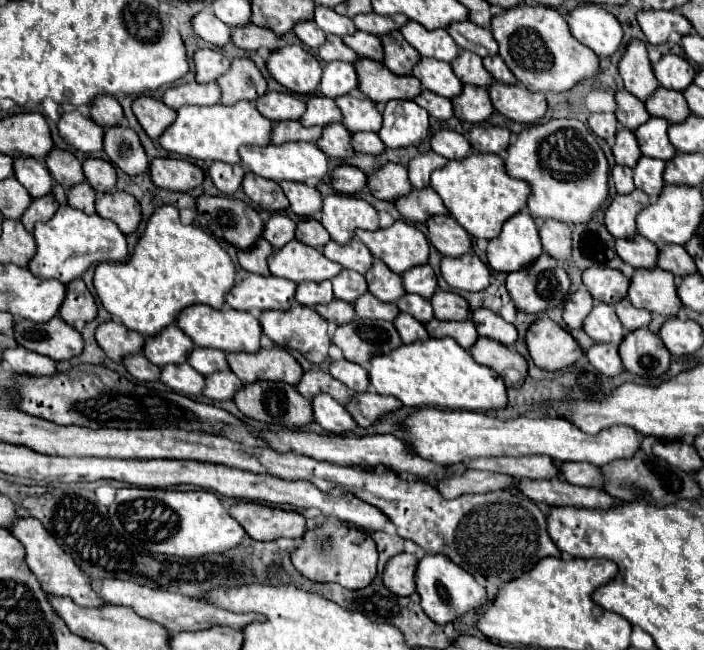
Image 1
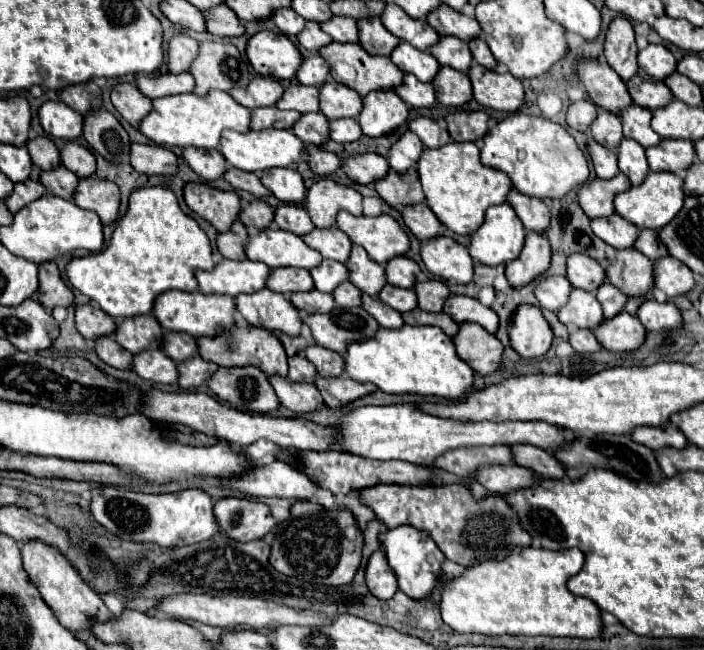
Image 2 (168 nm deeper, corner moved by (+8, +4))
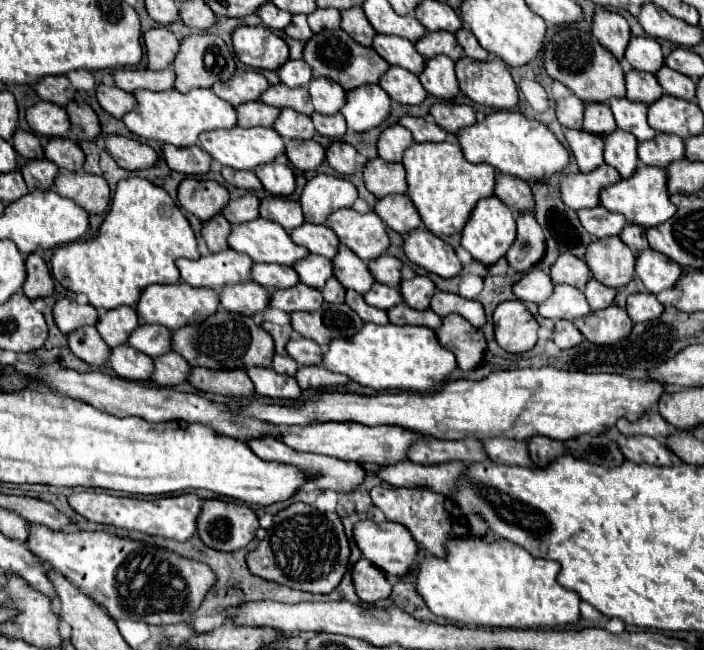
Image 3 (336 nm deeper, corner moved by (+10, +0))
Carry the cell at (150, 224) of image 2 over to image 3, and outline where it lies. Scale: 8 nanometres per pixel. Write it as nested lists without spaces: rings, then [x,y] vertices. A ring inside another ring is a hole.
[[[129,178],[129,180],[121,180],[117,184],[115,196],[113,196],[113,206],[109,208],[97,238],[83,240],[83,242],[79,240],[79,242],[71,242],[71,244],[55,248],[51,270],[53,270],[55,280],[63,288],[67,288],[75,294],[85,294],[89,298],[89,304],[95,306],[97,310],[113,310],[119,306],[135,308],[141,298],[141,292],[147,286],[179,282],[181,276],[175,266],[177,258],[189,258],[189,260],[201,258],[201,254],[197,250],[197,238],[195,238],[191,224],[187,222],[187,218],[181,214],[177,204],[171,200],[171,196],[163,188],[151,184],[149,180],[143,180],[143,178]]]

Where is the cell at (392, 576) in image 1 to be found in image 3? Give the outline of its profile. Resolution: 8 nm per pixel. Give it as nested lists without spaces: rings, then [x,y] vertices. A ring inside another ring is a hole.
[[[361,558],[353,566],[353,584],[357,596],[369,604],[389,598],[393,588],[387,574],[383,570],[377,570],[377,566],[373,566],[373,562],[369,562],[367,558]]]

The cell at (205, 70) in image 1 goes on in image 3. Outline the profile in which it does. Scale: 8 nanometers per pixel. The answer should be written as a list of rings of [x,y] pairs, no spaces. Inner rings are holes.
[[[161,26],[145,32],[145,46],[149,70],[165,70],[173,66],[173,58],[179,50],[179,38]]]

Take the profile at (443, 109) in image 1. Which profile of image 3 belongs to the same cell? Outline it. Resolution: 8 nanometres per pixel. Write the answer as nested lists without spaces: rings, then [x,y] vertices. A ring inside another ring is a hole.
[[[391,66],[379,80],[381,88],[399,104],[421,104],[427,98],[419,78],[405,68]]]

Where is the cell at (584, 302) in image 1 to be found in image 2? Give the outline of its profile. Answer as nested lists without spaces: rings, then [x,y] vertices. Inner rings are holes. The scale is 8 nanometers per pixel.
[[[545,276],[535,288],[535,298],[539,300],[541,308],[555,312],[559,306],[563,306],[563,302],[567,302],[569,292],[571,284],[565,276]]]

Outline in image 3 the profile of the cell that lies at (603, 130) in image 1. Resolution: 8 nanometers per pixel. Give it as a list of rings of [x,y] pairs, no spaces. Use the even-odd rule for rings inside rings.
[[[571,94],[563,100],[557,100],[557,120],[565,128],[581,130],[583,128],[583,116],[585,116],[585,104],[575,94]]]

